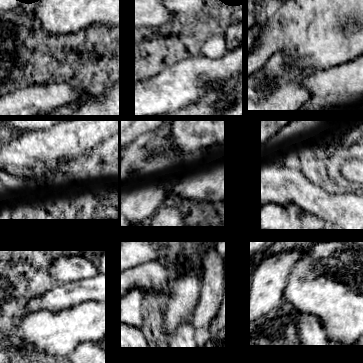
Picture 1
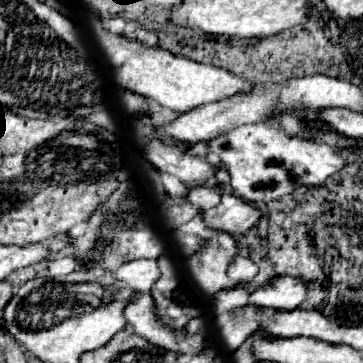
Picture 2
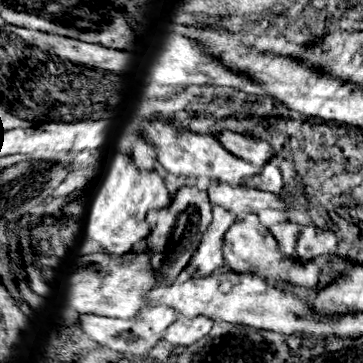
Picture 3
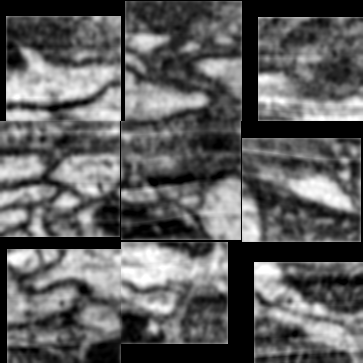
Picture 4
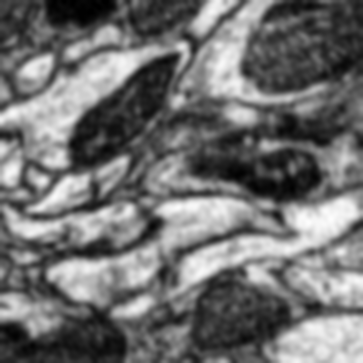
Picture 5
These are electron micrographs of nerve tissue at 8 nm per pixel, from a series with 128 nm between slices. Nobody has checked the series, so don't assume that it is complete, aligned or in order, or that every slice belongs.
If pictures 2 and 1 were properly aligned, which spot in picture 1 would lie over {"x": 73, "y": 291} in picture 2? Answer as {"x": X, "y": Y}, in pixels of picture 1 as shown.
{"x": 327, "y": 257}

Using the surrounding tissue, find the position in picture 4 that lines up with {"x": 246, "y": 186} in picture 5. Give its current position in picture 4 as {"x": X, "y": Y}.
{"x": 225, "y": 114}

